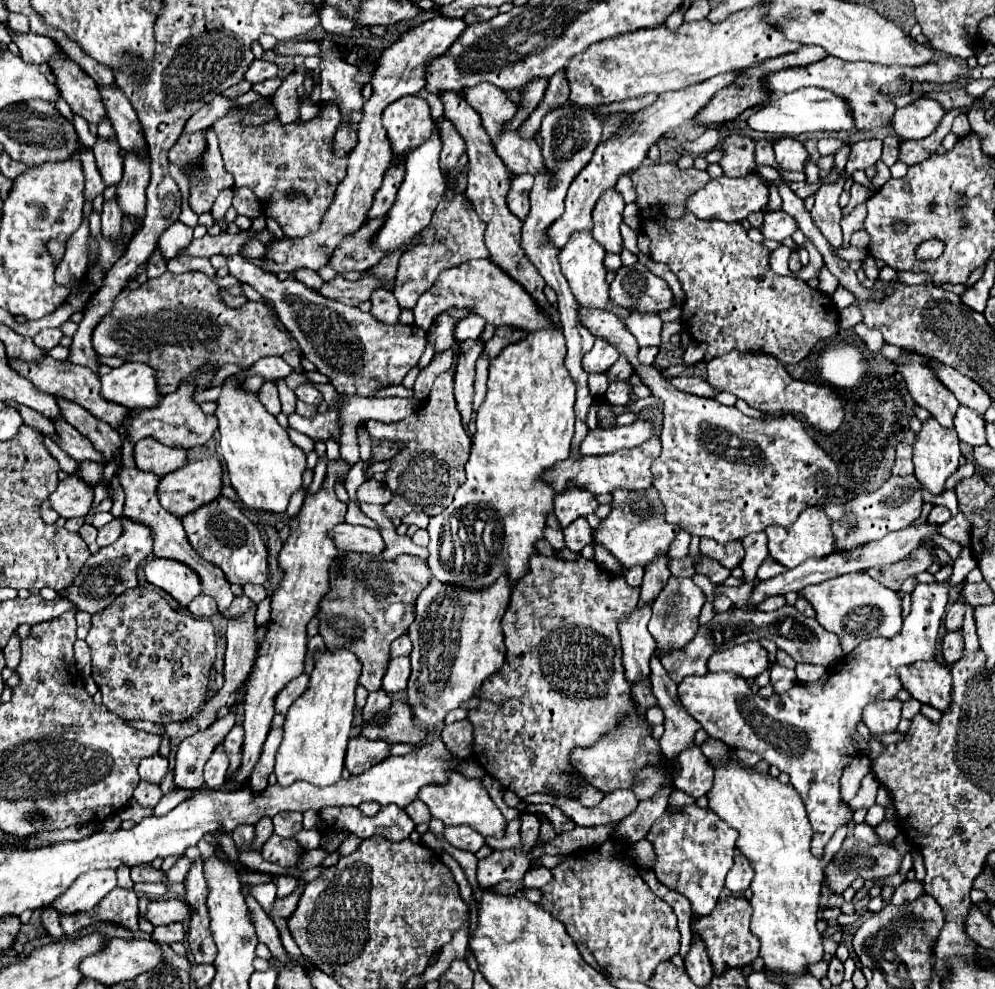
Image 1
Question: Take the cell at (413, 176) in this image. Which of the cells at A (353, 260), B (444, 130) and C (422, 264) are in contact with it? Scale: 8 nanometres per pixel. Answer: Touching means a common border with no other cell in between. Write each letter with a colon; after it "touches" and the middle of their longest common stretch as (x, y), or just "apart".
A: touches (374, 235)
B: touches (440, 150)
C: touches (433, 212)

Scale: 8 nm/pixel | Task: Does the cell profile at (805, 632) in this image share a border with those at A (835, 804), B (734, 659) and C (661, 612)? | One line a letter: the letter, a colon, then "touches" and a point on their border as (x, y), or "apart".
A: touches (692, 675)
B: touches (727, 649)
C: touches (692, 637)

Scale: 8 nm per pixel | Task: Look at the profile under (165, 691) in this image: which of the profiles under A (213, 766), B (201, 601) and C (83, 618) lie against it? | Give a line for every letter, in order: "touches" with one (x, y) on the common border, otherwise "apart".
A: apart
B: touches (198, 617)
C: touches (90, 626)

